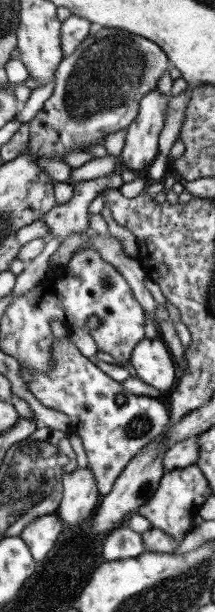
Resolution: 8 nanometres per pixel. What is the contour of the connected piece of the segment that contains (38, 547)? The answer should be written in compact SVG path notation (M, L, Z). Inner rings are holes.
M55 512L46 516L33 518L25 528L19 532L19 538L27 545L32 560L37 563L45 558L51 550L57 534L63 528L62 521Z

